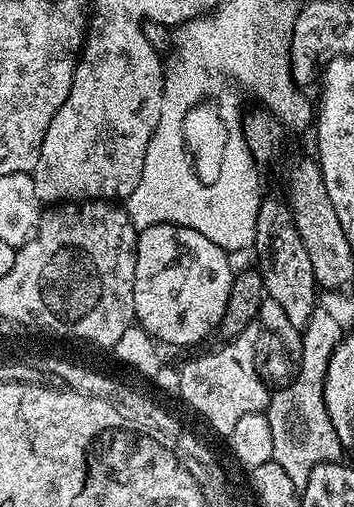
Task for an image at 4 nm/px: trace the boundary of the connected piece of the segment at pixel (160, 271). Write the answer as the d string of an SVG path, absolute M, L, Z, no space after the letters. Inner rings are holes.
M154 224L150 228L139 231L136 239L136 267L134 268L134 308L136 309L136 322L147 334L152 335L157 343L169 342L172 346L192 346L195 342L200 342L208 333L215 331L220 325L222 316L226 312L226 304L230 300L230 284L234 277L234 269L228 263L229 255L216 244L210 244L206 236L200 232L194 232L185 226L175 226L174 224Z

